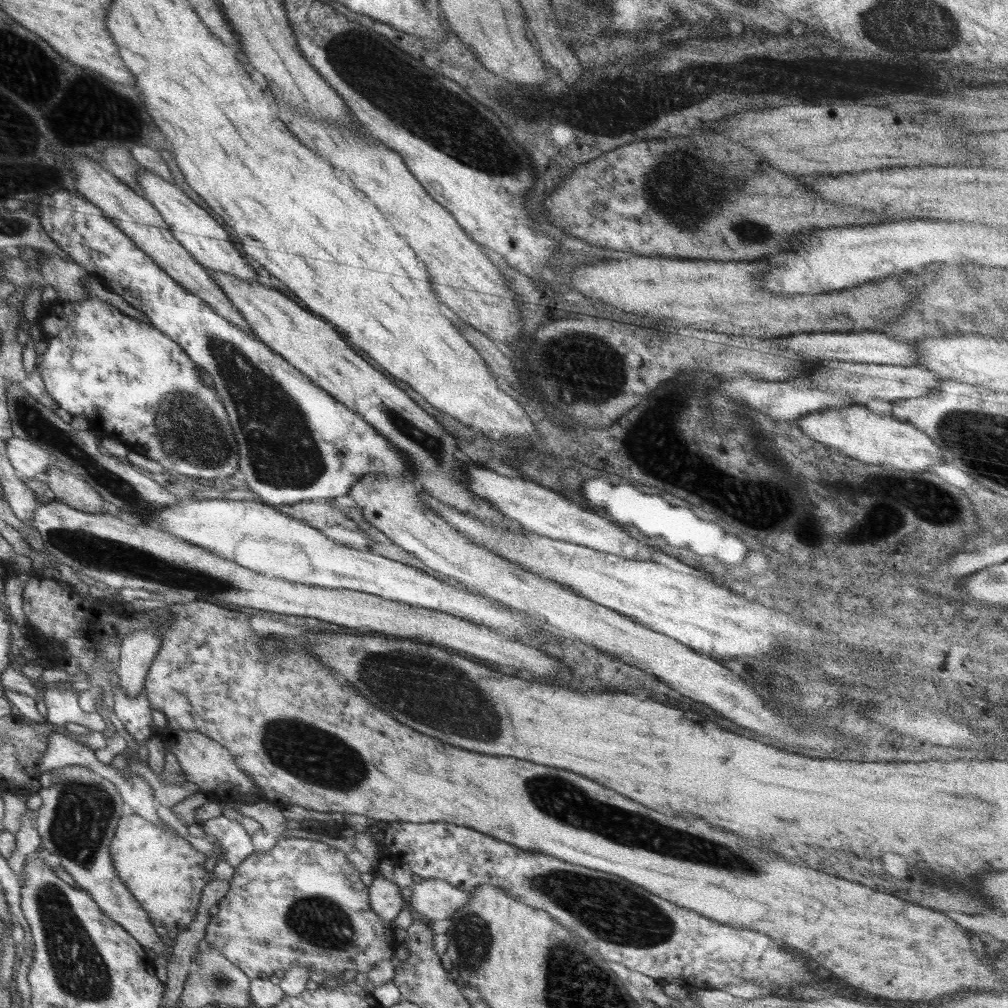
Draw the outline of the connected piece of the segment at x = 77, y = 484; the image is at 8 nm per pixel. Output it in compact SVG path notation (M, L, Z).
M51 467L43 475L56 500L90 513L104 513L104 499L84 479L71 470Z

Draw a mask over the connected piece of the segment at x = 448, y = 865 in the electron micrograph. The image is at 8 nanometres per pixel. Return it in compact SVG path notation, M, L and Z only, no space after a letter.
M402 820L386 821L387 826L380 827L372 824L366 833L372 835L381 853L386 858L396 861L396 866L408 866L409 870L424 880L439 879L448 882L466 893L471 893L480 885L490 885L501 888L515 901L521 900L531 908L548 912L559 924L568 927L583 940L588 940L589 946L594 946L596 954L602 954L612 963L622 963L629 970L635 970L646 976L682 986L700 986L700 989L720 989L724 985L738 985L744 981L760 983L770 992L780 986L794 986L796 982L812 980L812 974L806 972L804 962L794 958L790 952L782 950L768 936L742 930L730 925L705 918L695 911L677 906L668 900L663 900L644 888L630 883L621 877L610 875L608 872L594 871L579 864L567 863L564 860L520 849L484 834L476 829L447 822L414 824Z

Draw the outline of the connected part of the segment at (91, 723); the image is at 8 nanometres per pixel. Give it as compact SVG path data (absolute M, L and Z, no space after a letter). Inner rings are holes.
M72 681L48 683L43 693L41 700L44 700L47 706L48 723L60 726L66 722L75 722L96 732L103 732L106 728L102 715L97 712L87 713L80 708L78 696L81 692L73 688Z

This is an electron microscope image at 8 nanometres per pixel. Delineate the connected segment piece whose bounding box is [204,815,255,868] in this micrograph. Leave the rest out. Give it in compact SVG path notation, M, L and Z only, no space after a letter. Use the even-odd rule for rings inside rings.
M224 815L216 820L207 821L204 832L207 840L224 850L226 862L234 868L255 851L251 836L246 833L244 826Z

